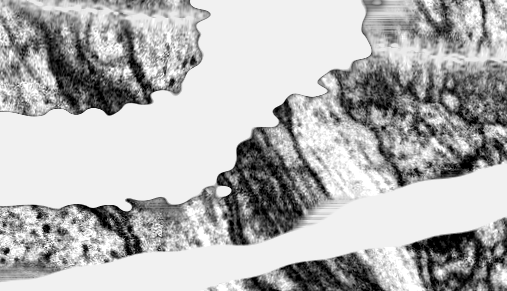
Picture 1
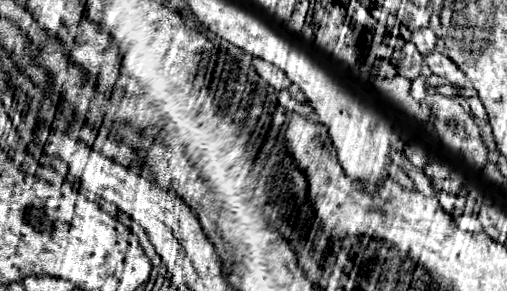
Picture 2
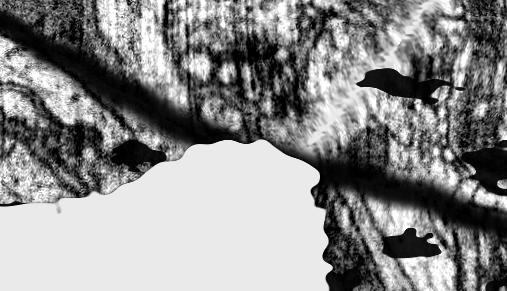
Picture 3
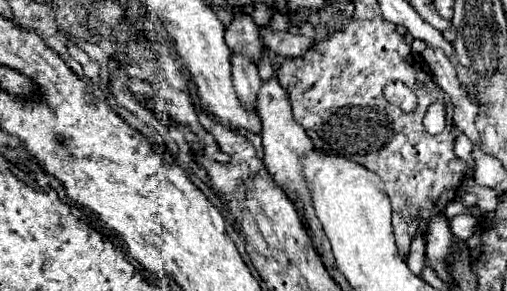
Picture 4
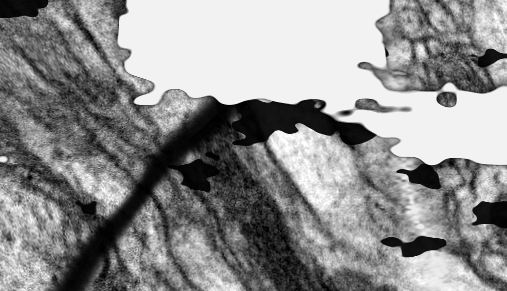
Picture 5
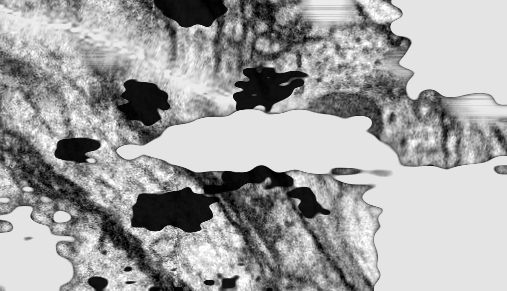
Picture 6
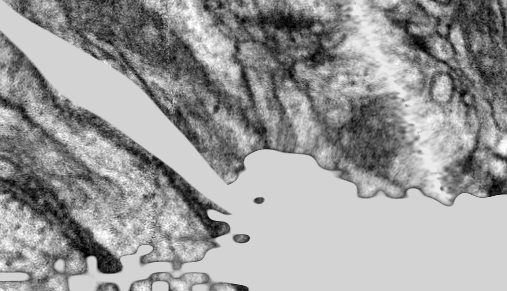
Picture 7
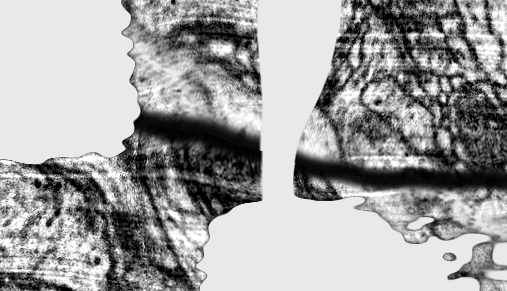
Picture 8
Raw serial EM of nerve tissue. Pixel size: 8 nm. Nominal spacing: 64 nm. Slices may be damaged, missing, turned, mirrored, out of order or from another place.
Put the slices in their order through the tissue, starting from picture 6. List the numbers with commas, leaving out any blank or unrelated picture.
6, 4, 7, 3, 1, 8, 5, 2

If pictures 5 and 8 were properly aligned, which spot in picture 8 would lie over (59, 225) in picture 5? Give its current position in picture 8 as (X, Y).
(34, 176)

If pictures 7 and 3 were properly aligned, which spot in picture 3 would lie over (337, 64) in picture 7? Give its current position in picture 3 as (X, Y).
(303, 111)

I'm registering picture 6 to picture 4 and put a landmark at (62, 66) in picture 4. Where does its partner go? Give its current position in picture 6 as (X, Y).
(77, 58)

